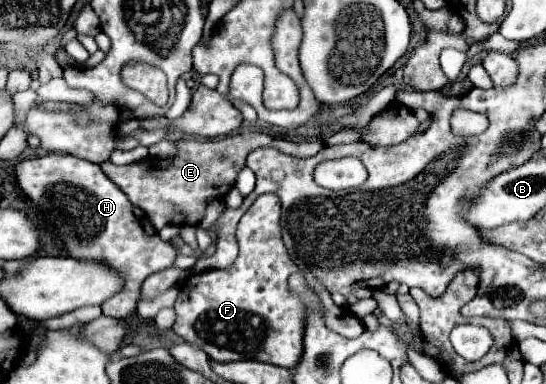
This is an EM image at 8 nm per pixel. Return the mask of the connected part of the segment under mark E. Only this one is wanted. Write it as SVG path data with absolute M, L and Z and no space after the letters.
M244 131L238 135L230 135L220 141L210 139L180 139L176 141L174 157L146 157L138 163L130 165L114 165L112 161L102 163L102 171L128 195L132 205L146 211L152 225L160 231L166 225L192 225L196 227L204 209L210 201L222 199L235 185L236 175L246 166L246 157L258 147L274 147L292 157L312 157L322 145L320 143L292 143L284 139L272 139L270 135Z

